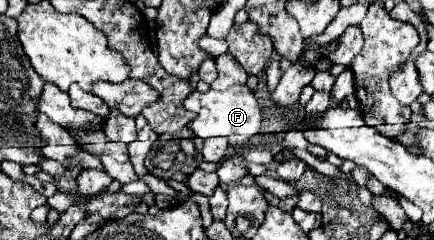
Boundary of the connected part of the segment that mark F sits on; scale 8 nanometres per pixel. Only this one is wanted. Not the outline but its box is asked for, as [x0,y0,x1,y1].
[184,86,262,146]

